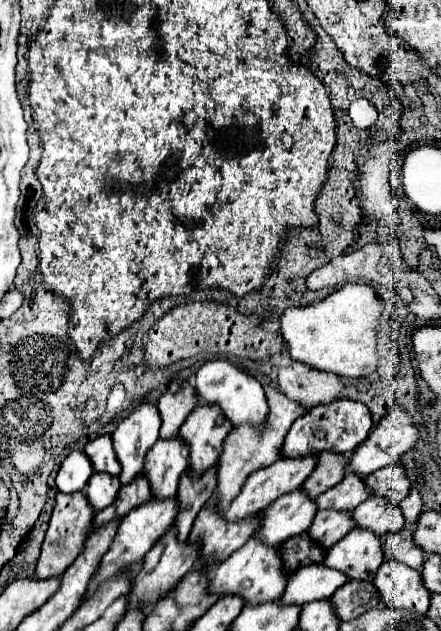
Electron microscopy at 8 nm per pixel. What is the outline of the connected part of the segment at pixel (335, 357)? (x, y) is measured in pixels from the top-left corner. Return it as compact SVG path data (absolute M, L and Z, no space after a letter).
M346 284L320 304L288 308L280 318L280 334L286 340L288 354L294 360L316 370L360 378L376 372L380 364L376 326L380 324L384 310L388 310L388 304L378 298L372 286Z

